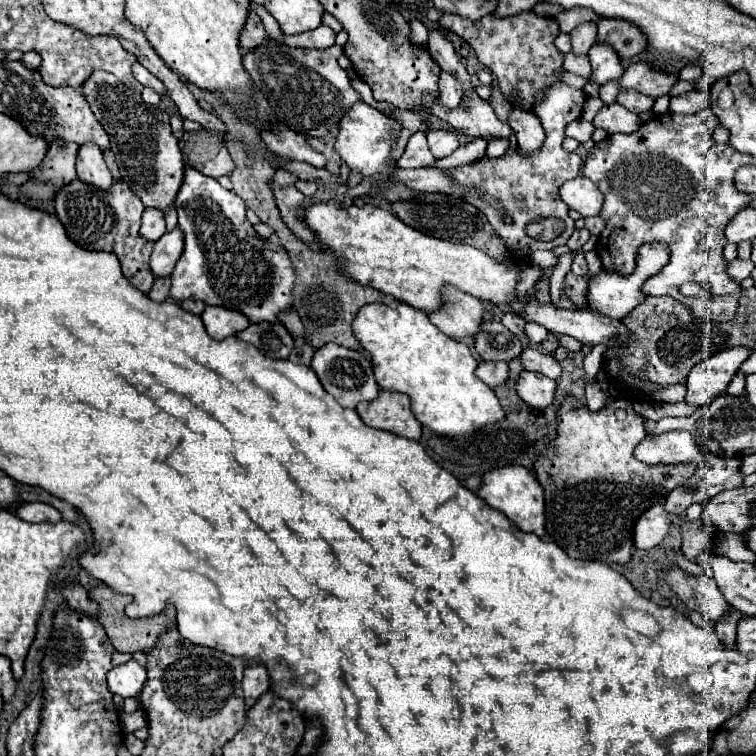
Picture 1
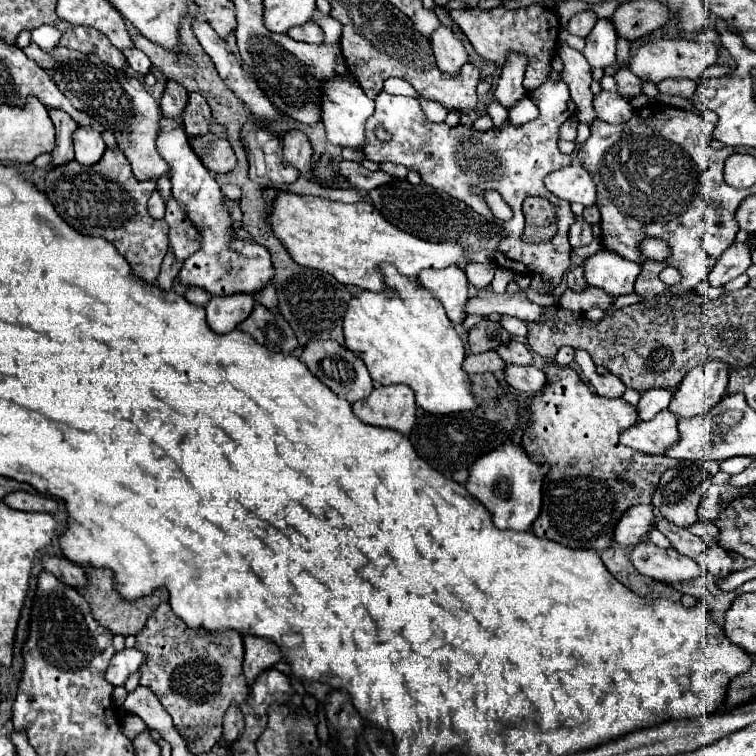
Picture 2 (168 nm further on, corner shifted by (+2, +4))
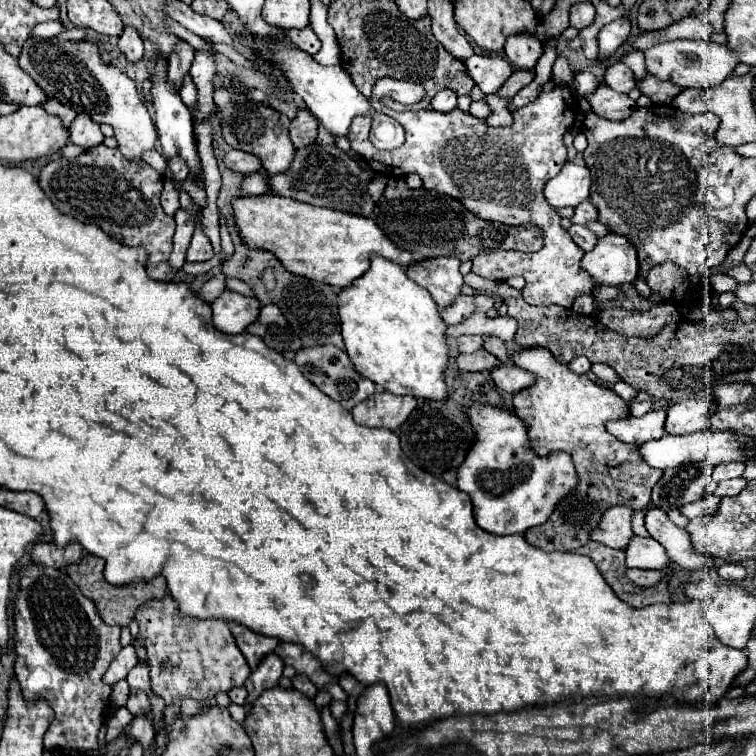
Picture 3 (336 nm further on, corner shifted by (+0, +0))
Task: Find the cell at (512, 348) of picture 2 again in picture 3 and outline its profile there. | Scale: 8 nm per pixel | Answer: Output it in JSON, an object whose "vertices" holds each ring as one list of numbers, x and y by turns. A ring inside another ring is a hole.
{"vertices":[[484,338,484,350,488,350,490,354,494,354,498,360,506,362,510,360,510,352,506,348,506,344,502,340,496,340,496,338]]}

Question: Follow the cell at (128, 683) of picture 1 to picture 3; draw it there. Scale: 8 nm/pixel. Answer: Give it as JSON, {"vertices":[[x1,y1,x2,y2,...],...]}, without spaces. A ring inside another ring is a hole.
{"vertices":[[130,644,130,646,124,646,122,650,120,650,120,654,112,660,112,664,110,664,110,668,106,670,106,674,104,674,104,684,108,684,108,686,114,686,118,680,122,680,122,678,126,678,128,676,128,672,134,668,138,664,138,656,136,656,136,648]]}

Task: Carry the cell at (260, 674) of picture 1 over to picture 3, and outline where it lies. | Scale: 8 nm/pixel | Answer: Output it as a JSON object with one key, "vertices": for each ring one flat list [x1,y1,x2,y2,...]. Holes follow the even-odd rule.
{"vertices":[[228,622,230,630,232,630,232,636,236,638,236,644,238,648,242,650,248,666,252,670,258,668,260,660,264,660,264,656,272,654,278,646,278,640,276,638,270,638,270,636,260,636,256,632,250,632,250,628,244,628,242,624,236,624,236,622]]}

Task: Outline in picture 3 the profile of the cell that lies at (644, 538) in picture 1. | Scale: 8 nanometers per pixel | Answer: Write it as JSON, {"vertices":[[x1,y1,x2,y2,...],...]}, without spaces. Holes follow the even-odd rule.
{"vertices":[[616,506,604,512,604,520,600,528,592,532,592,540,606,544,610,548,626,548,634,536,632,532,632,518,634,510,628,506]]}

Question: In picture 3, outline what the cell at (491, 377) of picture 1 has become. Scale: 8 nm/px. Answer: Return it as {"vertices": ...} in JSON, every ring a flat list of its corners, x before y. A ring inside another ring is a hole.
{"vertices":[[480,350,474,354,460,354,456,364,464,372,490,372,492,368,496,368,498,360,490,352]]}

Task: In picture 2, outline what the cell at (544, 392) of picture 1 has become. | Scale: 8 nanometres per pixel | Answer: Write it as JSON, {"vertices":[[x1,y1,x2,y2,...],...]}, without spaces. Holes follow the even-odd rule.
{"vertices":[[528,364,528,366,506,366,504,380,508,382,508,386,512,386,520,392,528,392,528,394,540,392,546,384,544,372,532,364]]}

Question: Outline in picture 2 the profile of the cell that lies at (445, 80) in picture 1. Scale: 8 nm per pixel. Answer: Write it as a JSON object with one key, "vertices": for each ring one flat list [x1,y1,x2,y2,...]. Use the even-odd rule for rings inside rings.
{"vertices":[[438,26,438,30,434,32,434,36,430,36,432,48,434,48,434,56,436,56,436,64,442,72,448,74,456,74,460,66,464,66,468,62,468,54,464,44,460,42,460,38,454,36,454,32,448,26]]}

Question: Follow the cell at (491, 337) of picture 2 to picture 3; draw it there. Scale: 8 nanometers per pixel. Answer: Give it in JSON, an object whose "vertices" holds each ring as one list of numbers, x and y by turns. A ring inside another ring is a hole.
{"vertices":[[458,336,458,348,460,352,476,352,484,348,484,338,482,336]]}

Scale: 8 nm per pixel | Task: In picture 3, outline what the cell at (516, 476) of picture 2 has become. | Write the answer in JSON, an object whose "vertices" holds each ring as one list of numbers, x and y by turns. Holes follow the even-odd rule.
{"vertices":[[472,406,466,410,470,416,472,426,476,428,476,444,472,446,472,452,468,452,468,460,458,468,458,488,462,492,468,492,474,504,474,518,478,526,492,534,524,534,528,528,544,524,548,516,552,514,552,508,564,498,578,482,572,458,564,452,552,452,544,458,536,456,530,450,528,432,524,422,512,414,510,410,500,410,492,406]]}

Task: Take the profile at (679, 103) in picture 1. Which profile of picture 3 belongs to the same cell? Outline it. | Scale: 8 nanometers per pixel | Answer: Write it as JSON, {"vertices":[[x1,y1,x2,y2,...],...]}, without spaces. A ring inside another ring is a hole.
{"vertices":[[650,74,642,82,638,82,638,88,642,90,642,94,646,94,656,104,670,104,682,92,680,86,668,84,664,80,656,80]]}

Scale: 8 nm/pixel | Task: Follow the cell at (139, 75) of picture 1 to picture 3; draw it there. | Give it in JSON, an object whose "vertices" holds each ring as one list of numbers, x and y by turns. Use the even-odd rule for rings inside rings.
{"vertices":[[126,28,122,32,122,36,118,38,118,48,124,52,124,56,130,64,136,64,144,56,144,44,142,44,140,36,136,36,130,28]]}

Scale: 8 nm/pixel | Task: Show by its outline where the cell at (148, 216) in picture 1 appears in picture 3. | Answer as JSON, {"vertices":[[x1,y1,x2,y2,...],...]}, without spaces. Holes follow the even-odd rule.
{"vertices":[[166,180,164,182,164,190,162,190,162,196,160,196,160,204,162,204,162,208,164,208,164,212,168,216,174,216,176,210,180,208,180,204,178,204,178,192,176,192,172,180]]}

